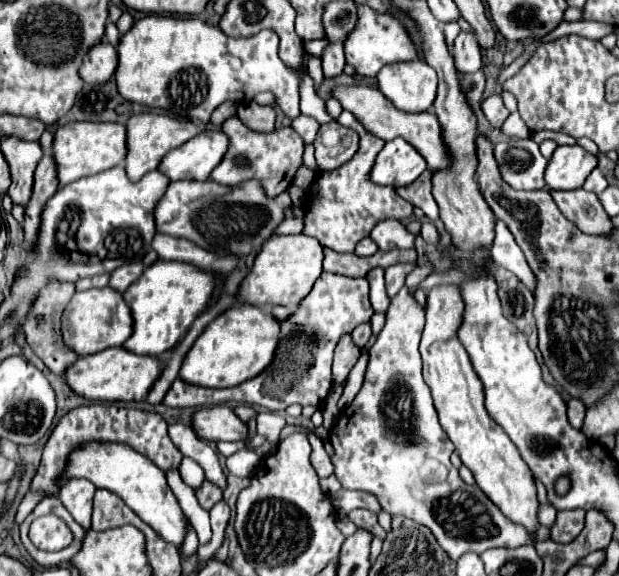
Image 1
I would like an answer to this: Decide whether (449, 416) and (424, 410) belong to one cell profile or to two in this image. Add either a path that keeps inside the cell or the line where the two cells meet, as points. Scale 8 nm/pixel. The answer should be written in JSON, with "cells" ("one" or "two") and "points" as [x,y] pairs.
{"cells":"two","points":[[424,331],[420,342],[422,374],[425,383],[427,383],[431,390],[441,427],[453,442],[456,451]]}

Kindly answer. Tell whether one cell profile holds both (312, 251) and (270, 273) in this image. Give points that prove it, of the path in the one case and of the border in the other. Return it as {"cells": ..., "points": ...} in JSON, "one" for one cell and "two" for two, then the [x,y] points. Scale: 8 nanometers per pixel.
{"cells":"one","points":[[293,266]]}

